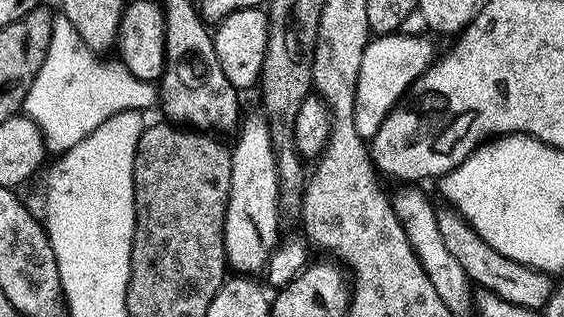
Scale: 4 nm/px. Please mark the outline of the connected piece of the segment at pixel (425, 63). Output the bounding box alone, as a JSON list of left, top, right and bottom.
[355,31,437,139]

